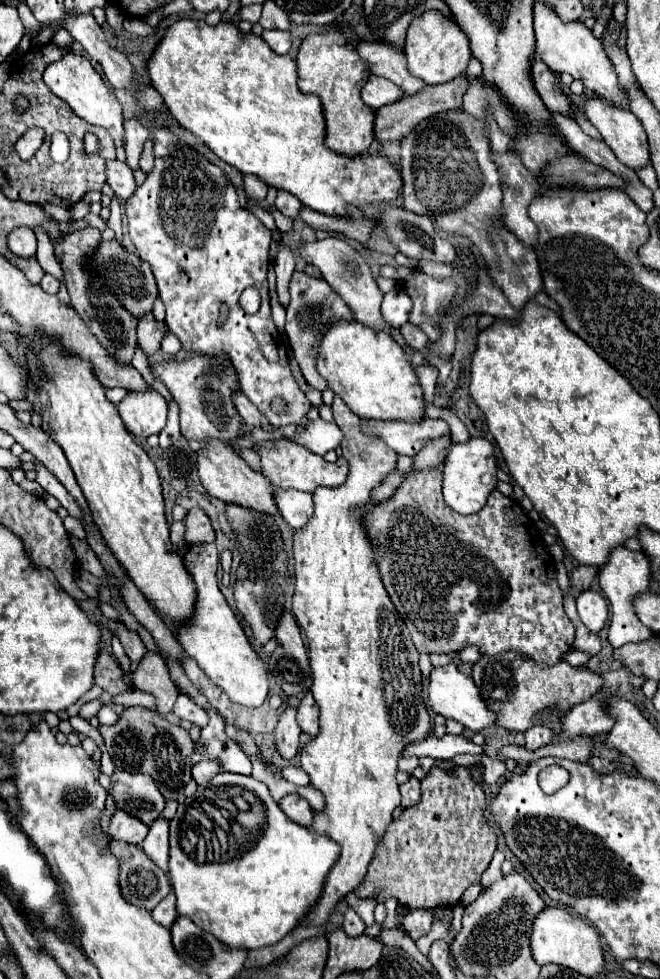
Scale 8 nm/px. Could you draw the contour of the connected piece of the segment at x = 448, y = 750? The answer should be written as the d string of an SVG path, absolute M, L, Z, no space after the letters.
M433 734L417 744L411 744L405 748L403 756L431 756L439 760L451 760L457 754L471 754L471 756L483 756L483 746L473 744L471 740L463 736L451 736L445 734L443 738L435 738Z

